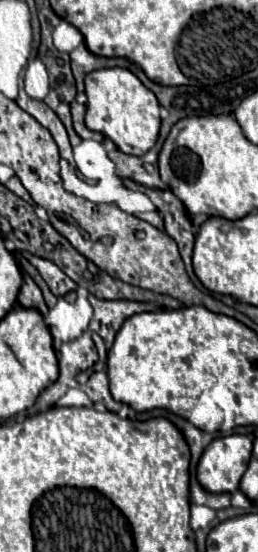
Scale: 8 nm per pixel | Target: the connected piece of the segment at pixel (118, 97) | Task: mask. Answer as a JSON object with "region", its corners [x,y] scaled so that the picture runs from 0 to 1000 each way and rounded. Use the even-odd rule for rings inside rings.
{"region":[[[426,121],[333,136],[333,230],[403,241],[504,281],[558,281],[597,266],[620,237],[620,190],[605,172],[496,125]]]}

